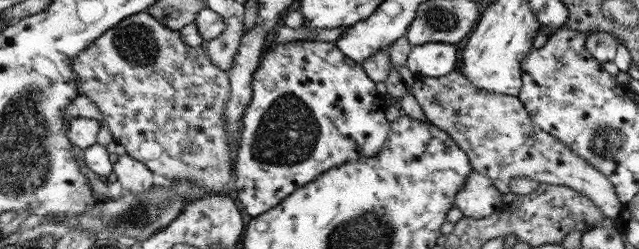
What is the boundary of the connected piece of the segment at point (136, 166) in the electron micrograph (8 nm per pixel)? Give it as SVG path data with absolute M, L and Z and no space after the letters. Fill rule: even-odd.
M124 153L112 164L112 172L121 186L122 192L139 194L158 183L155 174L142 162Z

